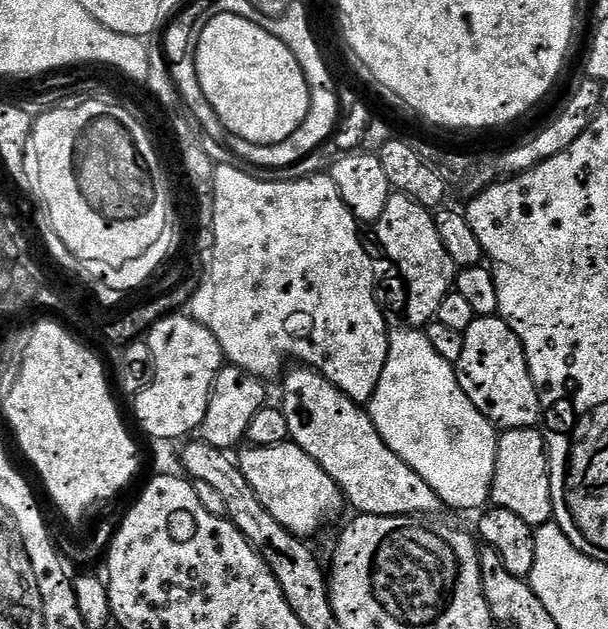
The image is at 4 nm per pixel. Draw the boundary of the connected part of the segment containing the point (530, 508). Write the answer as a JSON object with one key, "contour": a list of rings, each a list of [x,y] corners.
{"contour":[[[519,427],[513,431],[504,431],[497,438],[490,503],[492,507],[501,507],[522,517],[522,521],[534,529],[553,522],[548,449],[539,430]]]}

